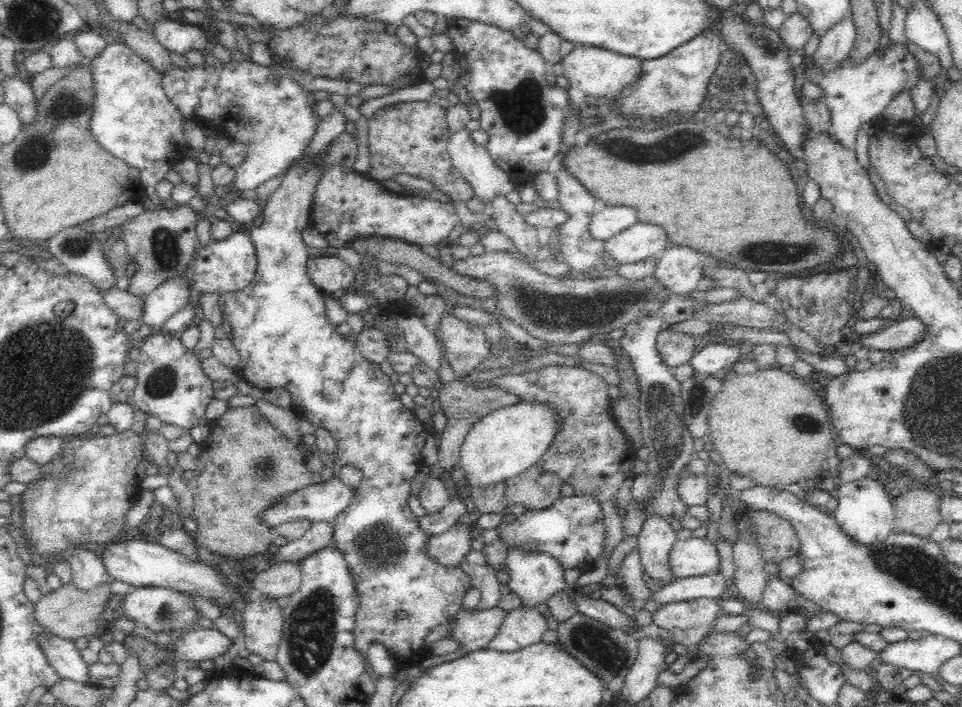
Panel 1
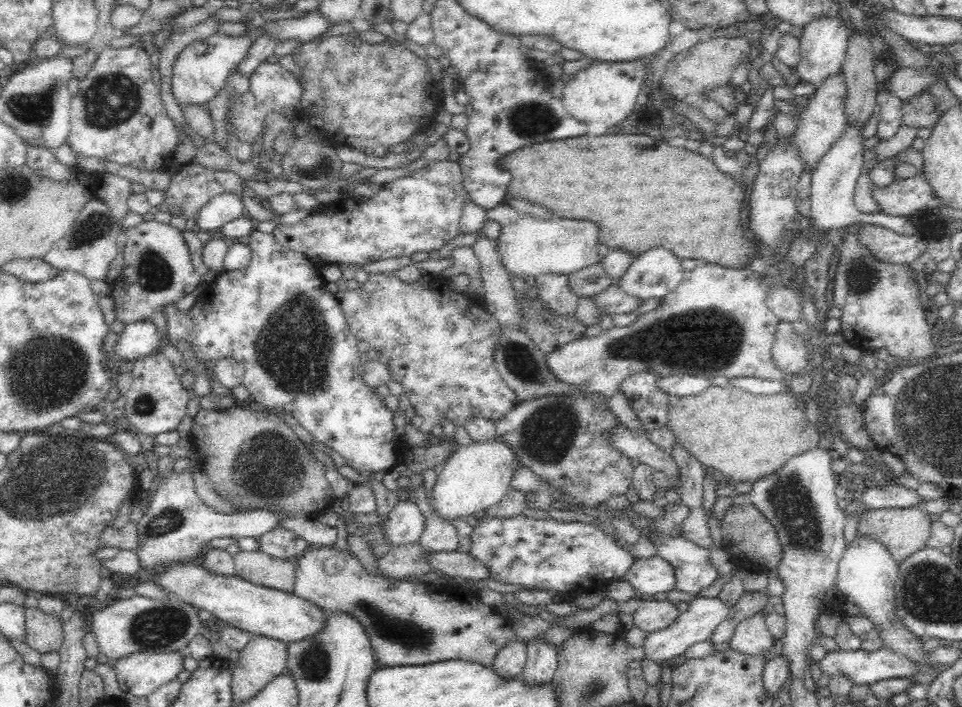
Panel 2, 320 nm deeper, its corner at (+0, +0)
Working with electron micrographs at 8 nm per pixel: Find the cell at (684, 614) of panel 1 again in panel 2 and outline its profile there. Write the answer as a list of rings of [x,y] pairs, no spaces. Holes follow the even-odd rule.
[[[654,598],[643,599],[631,614],[632,626],[641,628],[644,632],[656,632],[674,624],[678,614],[676,605],[669,600],[659,602]]]

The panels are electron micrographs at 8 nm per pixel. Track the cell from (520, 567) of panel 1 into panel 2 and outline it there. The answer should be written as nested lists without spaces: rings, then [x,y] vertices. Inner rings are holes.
[[[533,637],[527,645],[527,661],[521,676],[528,685],[545,685],[553,681],[558,666],[558,655],[556,647],[547,644],[542,637]]]

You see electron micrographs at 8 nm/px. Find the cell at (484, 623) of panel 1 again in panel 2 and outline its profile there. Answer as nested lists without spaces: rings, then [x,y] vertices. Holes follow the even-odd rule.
[[[309,547],[295,561],[295,584],[293,594],[317,604],[327,613],[349,613],[367,632],[368,640],[382,665],[416,666],[445,660],[473,661],[492,666],[496,653],[510,641],[516,641],[512,621],[505,614],[498,614],[496,608],[476,602],[472,594],[472,604],[466,600],[467,590],[459,585],[435,585],[407,581],[391,581],[380,575],[370,574],[357,556],[347,550],[334,547]]]

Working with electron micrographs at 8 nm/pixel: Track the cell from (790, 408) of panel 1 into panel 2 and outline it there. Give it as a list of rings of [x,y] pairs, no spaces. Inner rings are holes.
[[[710,385],[700,394],[672,399],[666,410],[666,427],[676,438],[676,445],[684,448],[706,470],[718,471],[736,483],[749,481],[753,484],[779,471],[794,456],[818,445],[819,425],[810,424],[798,406],[799,400],[788,392],[754,395],[736,387]]]

